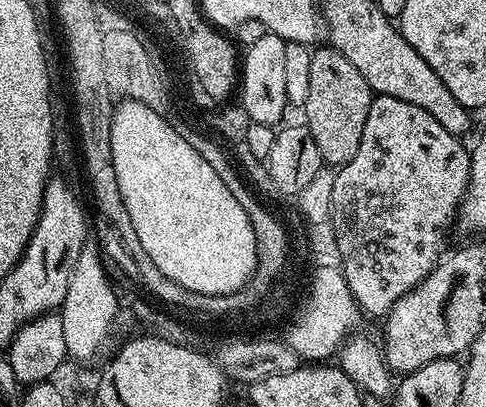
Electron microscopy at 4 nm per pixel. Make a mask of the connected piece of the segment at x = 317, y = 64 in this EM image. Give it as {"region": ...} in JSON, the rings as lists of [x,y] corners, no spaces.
{"region":[[[330,46],[322,47],[316,47],[311,53],[309,95],[303,105],[307,118],[305,126],[313,134],[324,163],[340,168],[357,154],[365,120],[369,116],[369,106],[372,105],[375,94],[343,52]]]}

